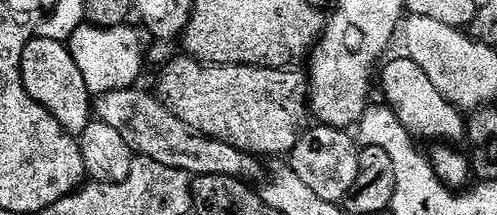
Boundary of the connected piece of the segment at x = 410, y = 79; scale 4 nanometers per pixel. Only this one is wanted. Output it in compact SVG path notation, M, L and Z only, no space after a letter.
M400 54L396 60L390 60L388 59L381 68L384 96L382 99L386 106L391 108L393 114L400 119L405 130L411 132L412 136L420 141L462 141L465 136L464 113L450 104L445 98L445 94L441 94L441 90L437 90L437 86L433 86L429 74L425 74L425 70L421 70L421 66L417 66L417 62L413 62L410 56Z

